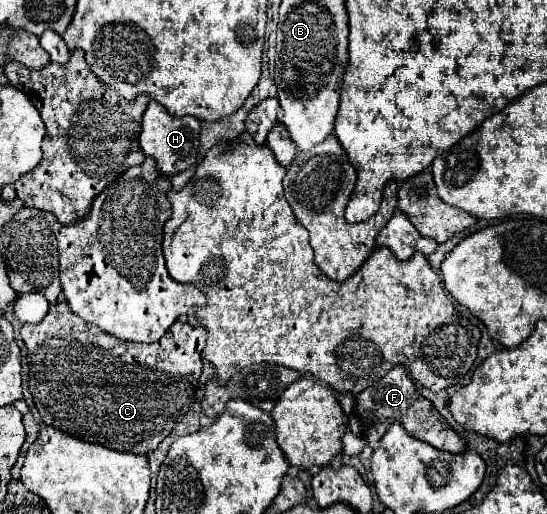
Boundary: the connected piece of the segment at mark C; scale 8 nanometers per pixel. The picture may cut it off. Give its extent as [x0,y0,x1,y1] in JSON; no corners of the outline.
[21,301,207,455]

